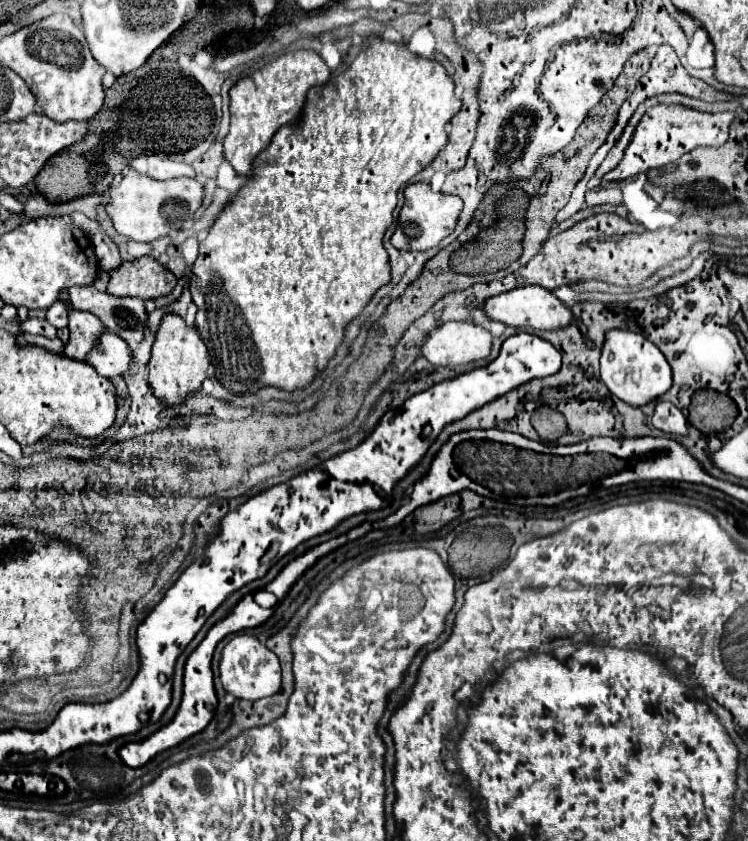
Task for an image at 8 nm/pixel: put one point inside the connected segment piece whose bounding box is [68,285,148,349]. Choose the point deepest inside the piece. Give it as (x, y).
(127, 318)

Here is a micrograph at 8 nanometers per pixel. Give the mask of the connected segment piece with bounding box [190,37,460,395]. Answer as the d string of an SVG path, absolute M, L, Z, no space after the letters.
M368 37L362 47L352 45L348 55L342 59L340 67L332 73L326 87L312 89L308 93L300 125L282 127L272 143L256 157L252 179L236 193L230 207L224 209L208 229L208 235L200 243L200 255L192 267L190 293L198 307L196 313L196 329L202 341L208 347L210 363L214 369L214 377L234 395L250 395L260 391L262 387L278 387L284 391L304 389L308 387L320 371L326 369L328 361L334 357L336 349L344 341L346 325L356 319L364 307L370 303L372 295L390 283L390 259L382 245L386 229L392 225L392 213L396 209L398 189L408 183L414 175L418 175L424 167L428 167L442 145L446 143L446 125L448 119L460 109L460 99L454 95L454 81L446 75L444 67L432 59L420 59L410 53L406 45L390 43L380 37Z

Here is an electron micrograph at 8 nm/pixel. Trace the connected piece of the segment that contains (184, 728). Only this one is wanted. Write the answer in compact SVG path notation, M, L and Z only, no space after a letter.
M218 623L208 631L206 639L194 649L194 653L188 657L186 661L186 671L184 671L184 695L182 695L182 705L176 713L176 717L172 719L172 723L168 723L166 727L158 729L154 735L150 735L146 741L140 743L128 743L120 749L120 757L126 765L130 767L142 767L146 765L154 755L158 755L160 751L166 751L170 747L176 747L178 743L182 743L184 739L200 733L206 729L206 725L212 721L214 711L218 707L218 695L214 689L214 677L212 677L212 653L216 649L216 645L228 635L228 631L220 631Z

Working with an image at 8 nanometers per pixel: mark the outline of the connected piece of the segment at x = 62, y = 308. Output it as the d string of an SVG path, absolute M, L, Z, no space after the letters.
M56 301L48 311L46 311L46 319L56 327L62 329L68 325L68 305L64 301Z

